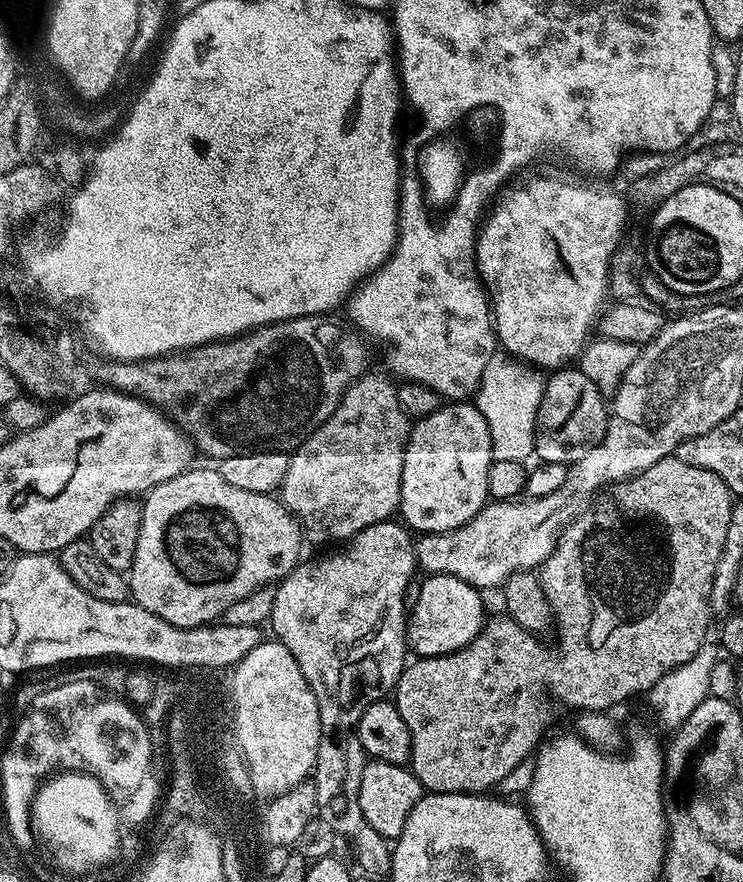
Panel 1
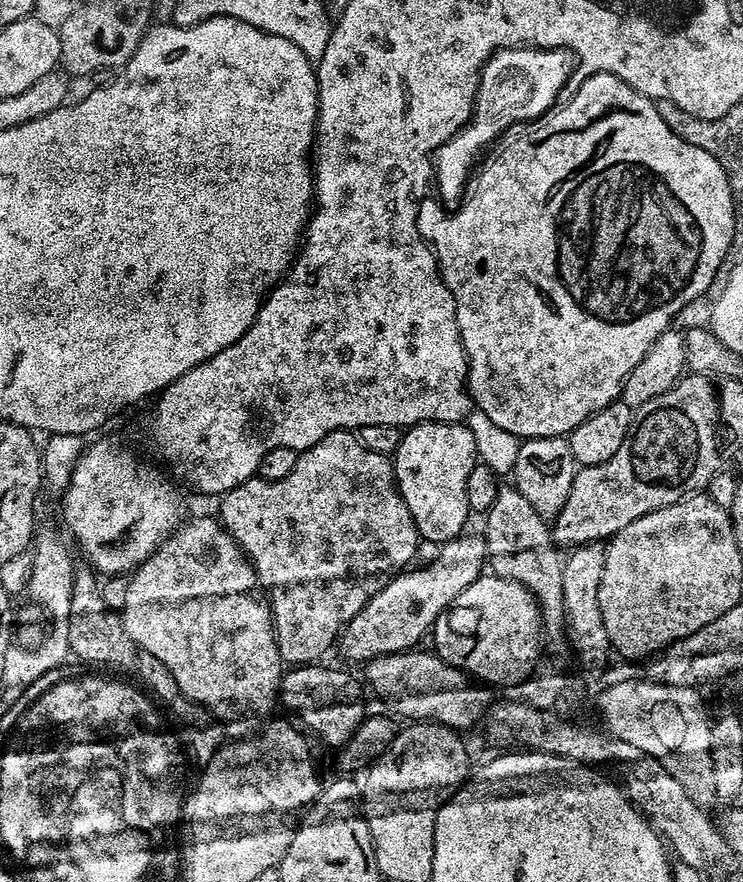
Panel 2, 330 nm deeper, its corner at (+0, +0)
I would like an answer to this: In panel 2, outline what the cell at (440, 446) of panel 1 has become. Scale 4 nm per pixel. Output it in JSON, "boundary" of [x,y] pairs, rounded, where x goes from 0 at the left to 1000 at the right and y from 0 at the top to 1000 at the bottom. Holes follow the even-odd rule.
{"boundary":[[[577,478],[556,481],[538,495],[538,505],[530,514],[533,533],[533,551],[538,554],[541,565],[557,587],[557,596],[563,601],[567,613],[594,619],[612,611],[626,602],[633,577],[627,569],[627,542],[633,542],[633,533],[643,524],[638,492],[629,480],[595,481]]]}

